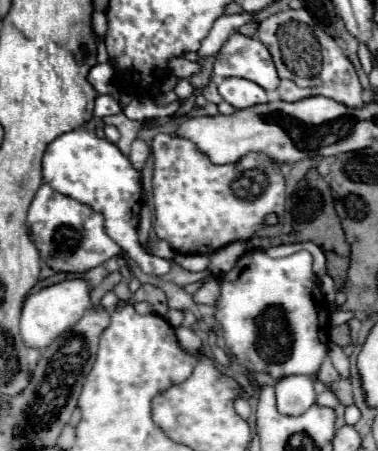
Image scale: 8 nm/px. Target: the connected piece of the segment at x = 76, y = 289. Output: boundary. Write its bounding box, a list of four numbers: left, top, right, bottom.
[21,277,91,347]

